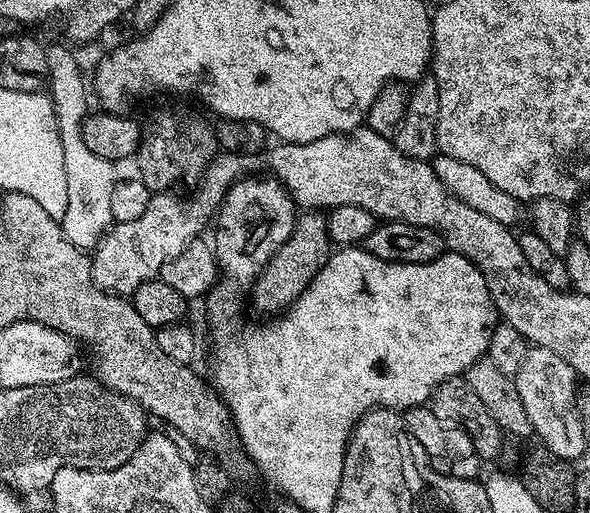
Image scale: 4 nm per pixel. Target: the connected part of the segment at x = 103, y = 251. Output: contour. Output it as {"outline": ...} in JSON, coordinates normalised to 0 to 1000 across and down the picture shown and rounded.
{"outline":[[[373,296],[354,314],[351,331],[331,365],[334,370],[320,386],[303,386],[298,374],[259,376],[254,398],[247,398],[247,413],[241,413],[234,429],[195,435],[154,497],[156,542],[163,556],[181,573],[220,577],[236,558],[266,540],[271,524],[295,507],[295,499],[302,499],[308,483],[344,458],[339,454],[344,452],[346,439],[351,433],[354,439],[356,427],[371,411],[386,380],[386,368],[403,349],[439,333],[434,329],[441,324],[441,312],[432,300]]]}

